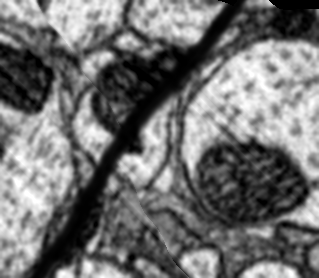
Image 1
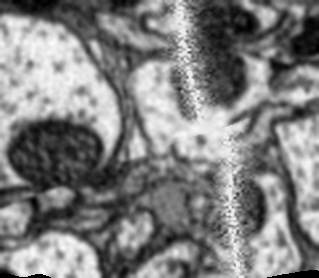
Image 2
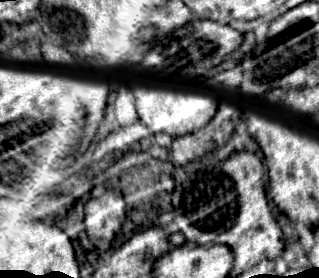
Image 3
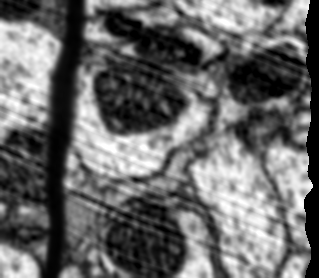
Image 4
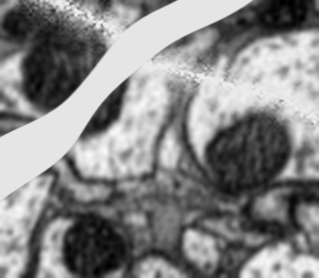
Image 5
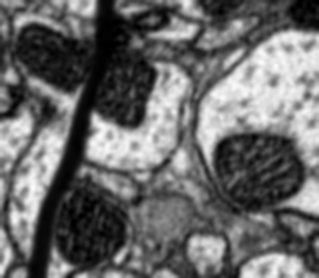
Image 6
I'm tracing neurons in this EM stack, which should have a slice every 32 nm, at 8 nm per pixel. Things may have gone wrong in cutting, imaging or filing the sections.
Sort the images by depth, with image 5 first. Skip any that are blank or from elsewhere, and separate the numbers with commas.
5, 2, 3, 4, 6, 1

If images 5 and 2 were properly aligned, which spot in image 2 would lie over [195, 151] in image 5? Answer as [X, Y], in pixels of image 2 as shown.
[111, 145]

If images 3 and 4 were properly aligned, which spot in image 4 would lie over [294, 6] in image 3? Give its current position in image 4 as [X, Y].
[282, 32]

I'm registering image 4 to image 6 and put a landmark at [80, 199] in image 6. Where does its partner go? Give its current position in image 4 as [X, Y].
[154, 214]

